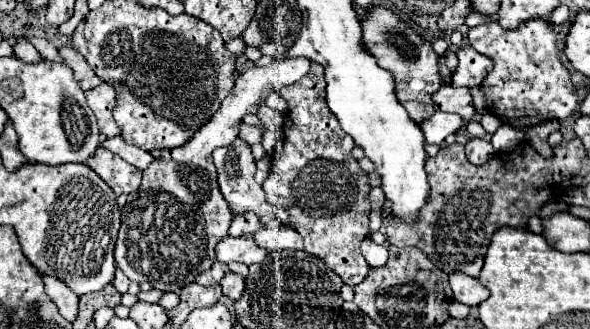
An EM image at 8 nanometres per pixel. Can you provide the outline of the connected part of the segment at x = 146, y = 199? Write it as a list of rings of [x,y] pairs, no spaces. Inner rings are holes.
[[[295,57],[295,59],[275,59],[267,67],[251,67],[245,73],[241,73],[235,81],[231,97],[223,101],[223,105],[215,111],[211,121],[191,137],[183,149],[165,149],[145,171],[143,181],[135,193],[129,195],[123,213],[121,213],[121,229],[119,239],[115,245],[115,261],[125,271],[125,275],[131,281],[137,283],[149,283],[151,287],[159,291],[181,291],[185,285],[193,283],[195,277],[203,271],[207,271],[215,263],[215,245],[229,235],[231,225],[231,211],[227,207],[227,201],[223,201],[223,195],[217,187],[217,169],[213,165],[211,153],[217,147],[229,147],[239,137],[239,127],[243,123],[243,117],[247,113],[257,113],[259,105],[267,101],[273,89],[283,89],[301,77],[311,69],[311,59],[307,57]]]

